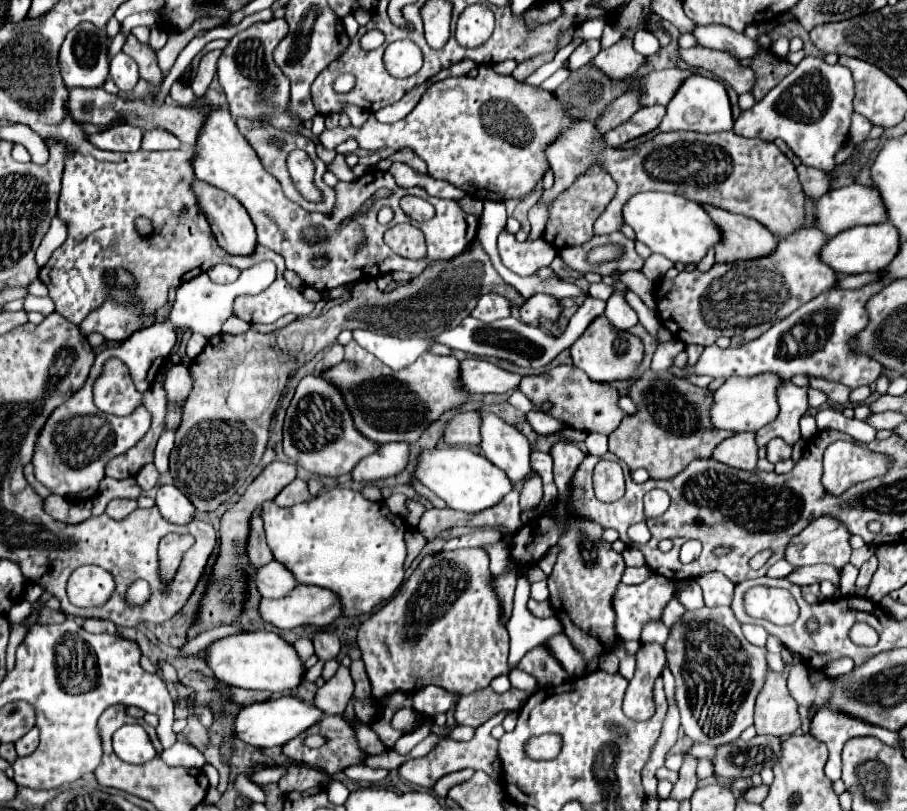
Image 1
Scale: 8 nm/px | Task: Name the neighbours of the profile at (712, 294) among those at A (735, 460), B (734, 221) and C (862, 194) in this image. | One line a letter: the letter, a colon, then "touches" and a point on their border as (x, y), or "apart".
A: apart
B: touches (748, 258)
C: touches (821, 231)

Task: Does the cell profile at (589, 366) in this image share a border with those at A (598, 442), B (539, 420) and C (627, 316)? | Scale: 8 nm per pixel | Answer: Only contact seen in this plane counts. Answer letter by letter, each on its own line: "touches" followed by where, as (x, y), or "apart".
A: apart
B: apart
C: touches (614, 325)

